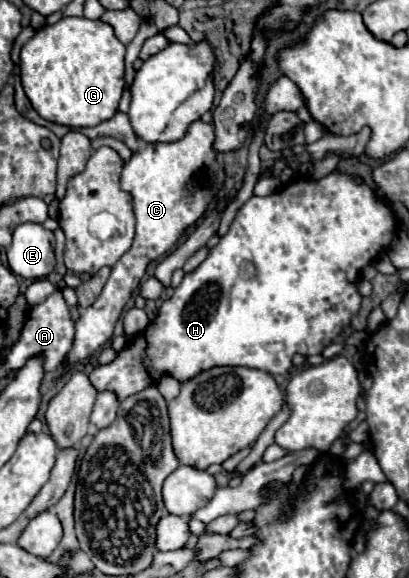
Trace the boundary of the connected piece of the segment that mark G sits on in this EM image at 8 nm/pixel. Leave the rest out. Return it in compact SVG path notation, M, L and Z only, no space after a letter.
M62 17L54 25L44 25L30 37L20 51L20 75L26 97L40 117L66 125L72 129L94 127L108 121L118 111L124 89L124 55L126 47L116 39L114 29L104 21L90 21L86 17Z

